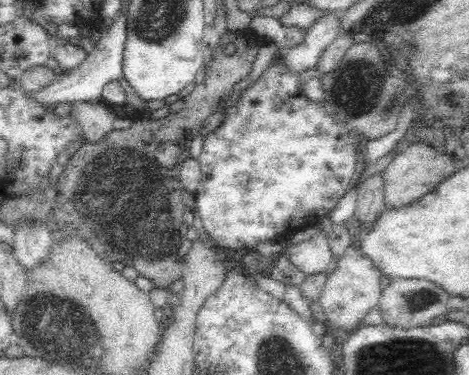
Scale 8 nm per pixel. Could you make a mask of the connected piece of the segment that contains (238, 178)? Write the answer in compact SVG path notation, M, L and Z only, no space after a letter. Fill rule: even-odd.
M279 58L277 62L268 65L268 68L252 86L241 92L241 97L236 104L226 109L224 120L220 126L211 131L204 139L202 152L198 157L202 176L194 194L196 195L196 205L204 227L204 233L210 236L219 250L235 249L241 252L244 249L253 250L258 243L269 241L269 239L280 241L288 239L296 232L307 228L318 222L321 217L329 214L337 206L345 191L354 185L357 154L355 154L355 146L351 142L351 136L345 132L343 126L337 126L337 121L341 119L335 113L327 111L324 103L309 102L305 98L305 92L303 91L304 88L303 84L300 83L300 77L288 73Z

